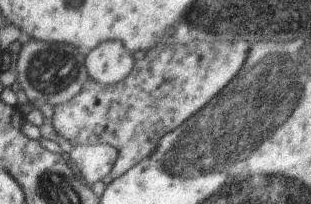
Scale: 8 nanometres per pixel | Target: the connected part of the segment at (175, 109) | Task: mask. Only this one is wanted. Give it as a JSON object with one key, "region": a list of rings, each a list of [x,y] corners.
{"region":[[[223,41],[155,46],[143,59],[134,60],[133,71],[115,86],[87,79],[70,103],[63,102],[53,107],[50,122],[57,135],[68,139],[73,146],[105,144],[115,147],[117,159],[110,175],[112,178],[121,177],[139,161],[149,157],[163,135],[185,123],[217,97],[241,71],[249,49],[249,43],[245,41],[231,43],[231,47]]]}

